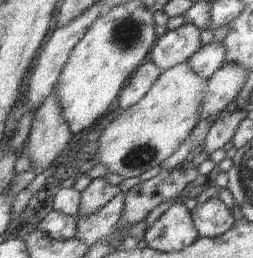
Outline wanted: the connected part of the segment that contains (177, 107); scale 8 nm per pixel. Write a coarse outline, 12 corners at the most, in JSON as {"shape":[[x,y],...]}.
{"shape":[[188,62],[112,119],[94,156],[124,179],[177,153],[209,79]]}

